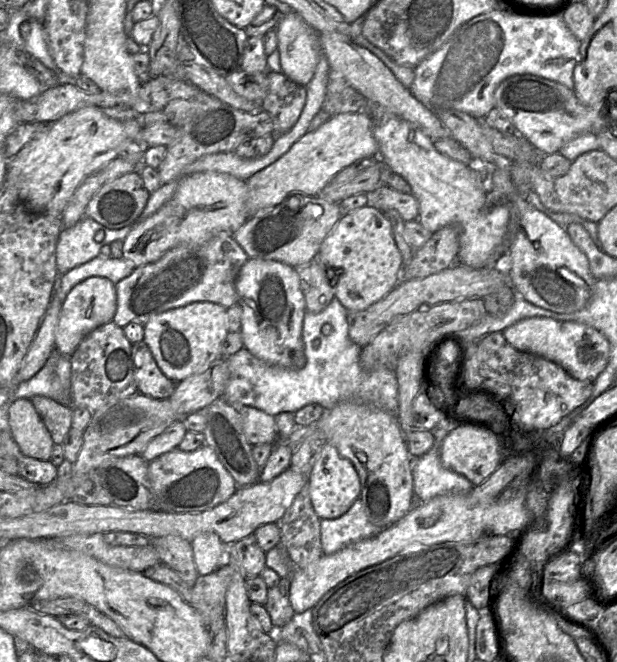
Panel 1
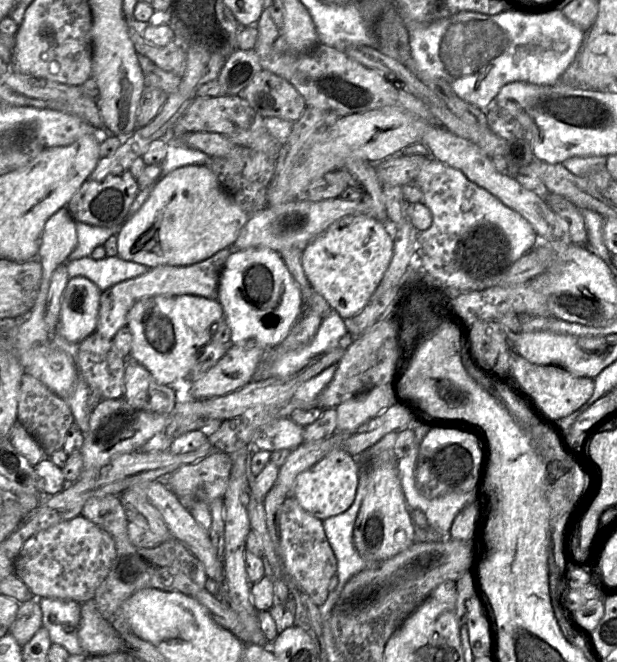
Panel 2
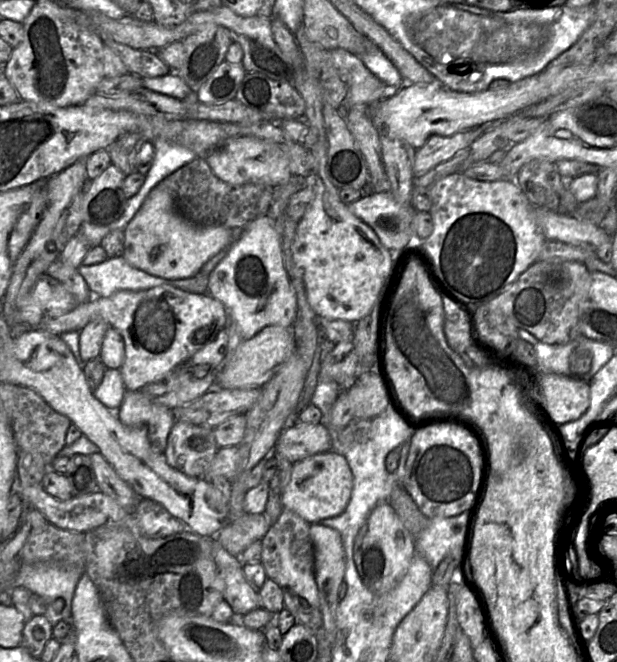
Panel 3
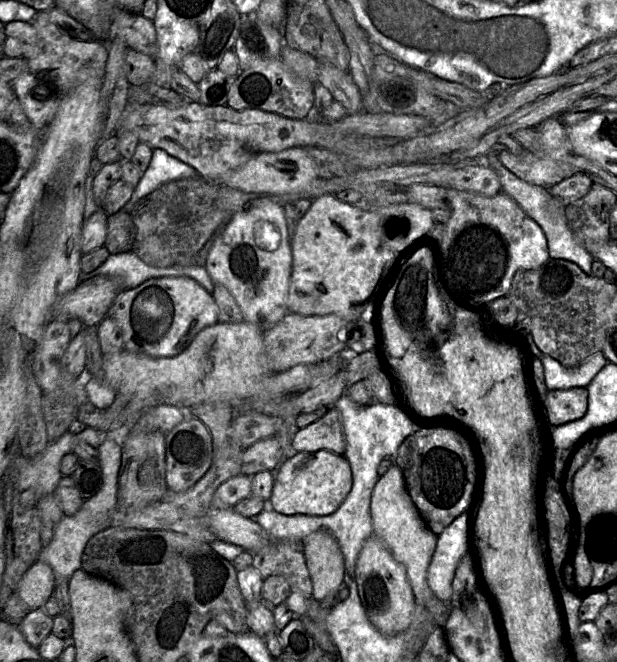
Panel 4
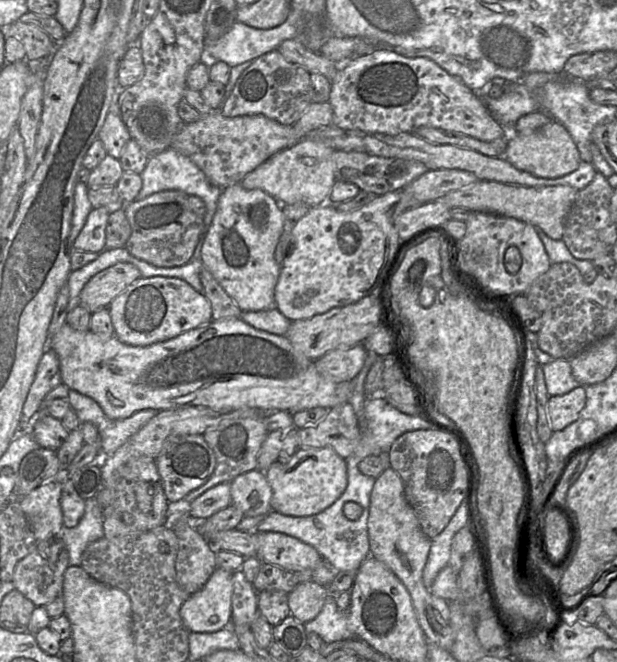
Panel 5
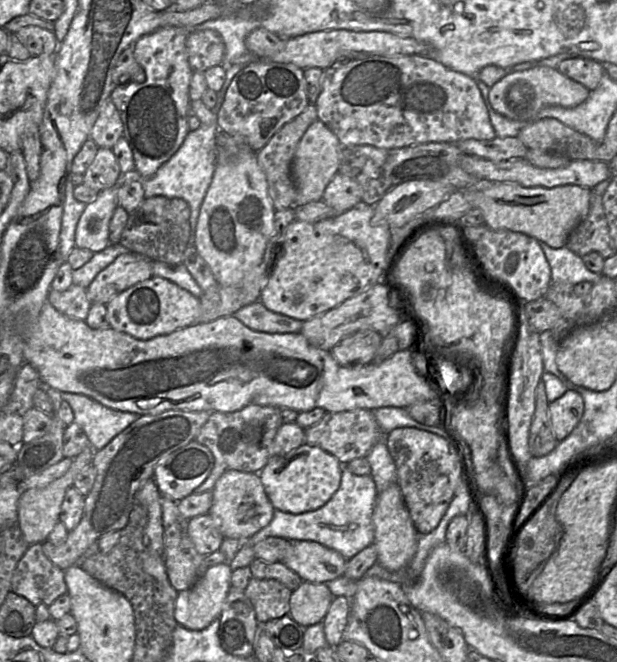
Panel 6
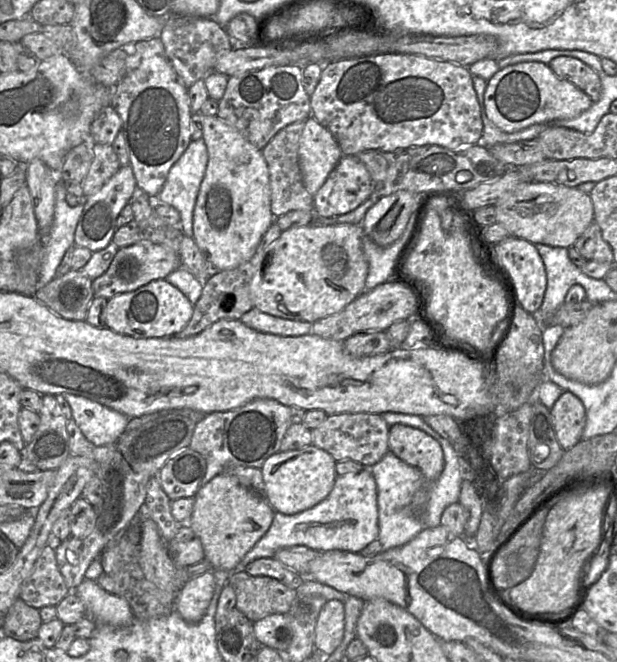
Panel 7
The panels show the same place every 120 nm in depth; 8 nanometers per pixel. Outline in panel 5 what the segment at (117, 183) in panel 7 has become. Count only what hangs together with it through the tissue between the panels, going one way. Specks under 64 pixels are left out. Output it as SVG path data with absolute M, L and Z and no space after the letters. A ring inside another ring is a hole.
M92 208L85 225L73 243L73 248L101 253L106 249L106 227L110 212L104 208Z

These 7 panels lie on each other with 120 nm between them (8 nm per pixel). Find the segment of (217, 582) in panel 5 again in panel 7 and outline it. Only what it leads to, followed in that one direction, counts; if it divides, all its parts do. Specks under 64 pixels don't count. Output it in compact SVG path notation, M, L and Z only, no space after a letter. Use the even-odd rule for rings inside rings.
M214 571L188 580L176 598L176 612L188 623L198 623L205 615L215 589Z

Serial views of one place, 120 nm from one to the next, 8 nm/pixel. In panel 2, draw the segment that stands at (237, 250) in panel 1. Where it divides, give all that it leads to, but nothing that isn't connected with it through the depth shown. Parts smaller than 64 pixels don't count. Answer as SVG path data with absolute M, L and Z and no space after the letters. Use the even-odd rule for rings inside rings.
M235 246L224 248L213 256L189 265L161 265L149 268L146 273L117 283L101 294L96 332L103 338L112 339L117 331L126 324L127 314L141 299L153 296L195 295L212 300L218 298L218 288L221 272L227 259L235 251Z

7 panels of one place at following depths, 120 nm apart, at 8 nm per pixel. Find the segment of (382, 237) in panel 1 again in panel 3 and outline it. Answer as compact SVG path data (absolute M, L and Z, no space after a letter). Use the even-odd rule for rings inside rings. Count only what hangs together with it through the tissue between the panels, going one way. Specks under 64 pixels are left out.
M308 176L315 198L298 222L292 246L293 262L301 272L307 300L319 319L352 323L365 317L387 281L397 255L388 250L375 231L341 201L340 190L329 178Z

